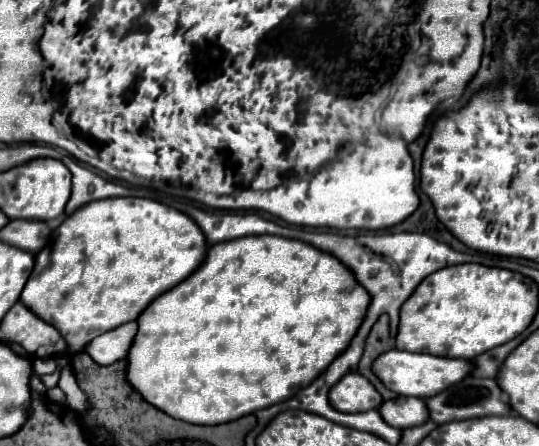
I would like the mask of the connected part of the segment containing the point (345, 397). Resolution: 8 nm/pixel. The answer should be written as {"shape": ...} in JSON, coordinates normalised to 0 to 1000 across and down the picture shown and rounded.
{"shape":[[[649,836],[638,850],[631,850],[609,881],[612,908],[627,922],[642,926],[668,926],[701,917],[709,904],[709,890],[701,877],[686,863],[683,850],[675,850],[664,836]]]}

